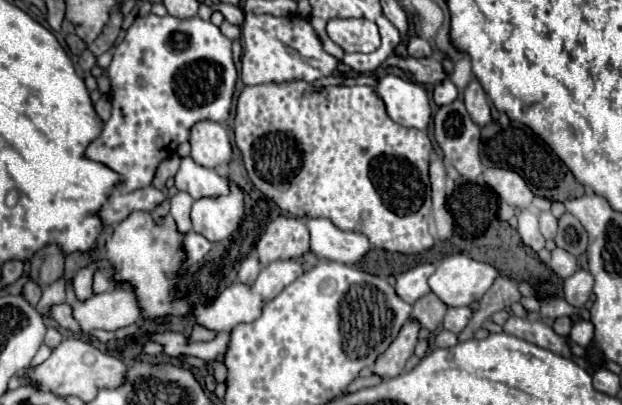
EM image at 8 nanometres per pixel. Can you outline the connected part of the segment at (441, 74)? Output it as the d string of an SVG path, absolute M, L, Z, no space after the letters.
M390 55L386 59L386 65L396 65L404 71L410 71L418 83L426 83L426 85L440 85L442 81L448 79L448 73L444 71L442 63L432 59L432 57L426 57L426 59L414 59L414 57L400 59L396 55Z

